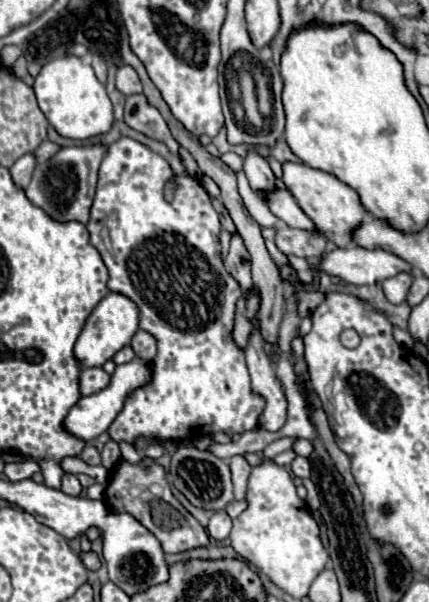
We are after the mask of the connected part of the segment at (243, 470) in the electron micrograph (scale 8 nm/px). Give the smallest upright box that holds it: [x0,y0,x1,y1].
[230,455,250,501]

